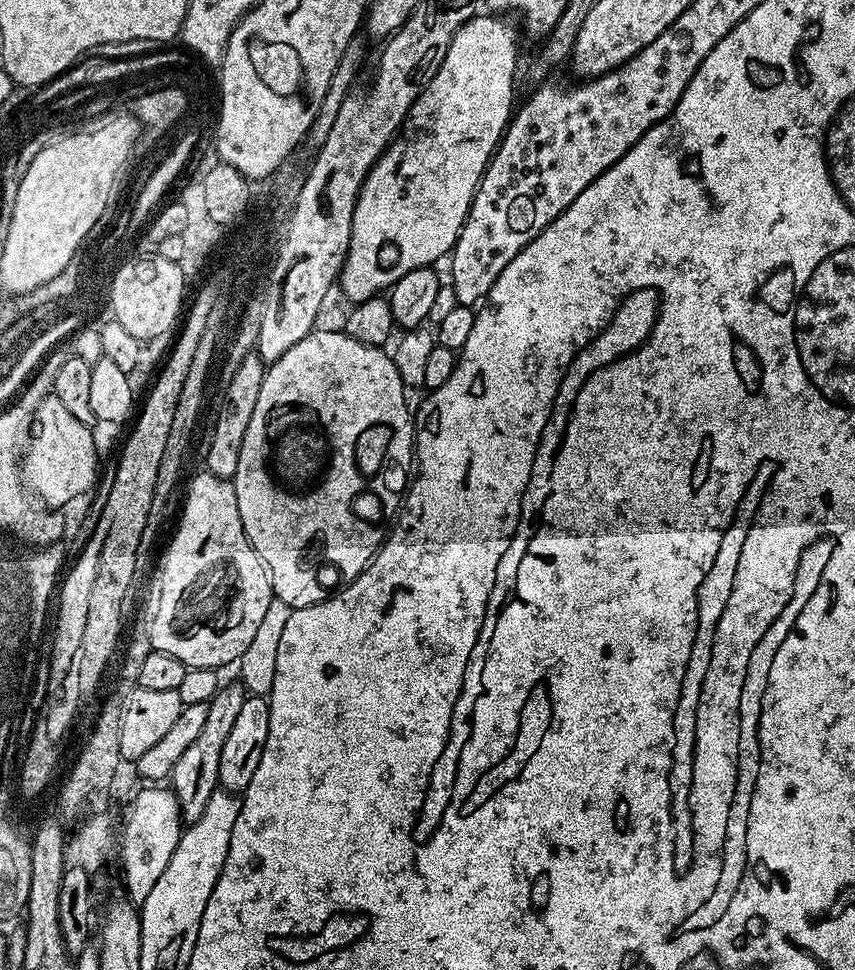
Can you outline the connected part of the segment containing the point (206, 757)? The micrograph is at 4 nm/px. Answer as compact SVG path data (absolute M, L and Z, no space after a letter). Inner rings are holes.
M233 682L225 683L216 691L212 699L207 702L206 723L198 738L190 742L182 753L182 758L174 762L174 770L170 777L170 791L176 795L176 801L180 807L180 819L185 825L194 823L202 810L206 810L206 802L210 802L210 794L218 788L218 757L222 754L222 745L226 743L226 737L234 726L234 721L242 710L242 702L246 695L243 684Z

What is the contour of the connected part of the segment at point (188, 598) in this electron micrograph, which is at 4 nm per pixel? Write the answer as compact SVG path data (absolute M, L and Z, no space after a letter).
M200 470L189 482L184 509L180 512L180 525L160 560L160 581L154 584L154 588L158 591L157 608L149 622L149 632L155 651L178 658L178 662L189 668L224 670L227 664L235 665L239 661L274 597L268 569L246 538L246 530L238 514L236 485L232 480L223 480Z

